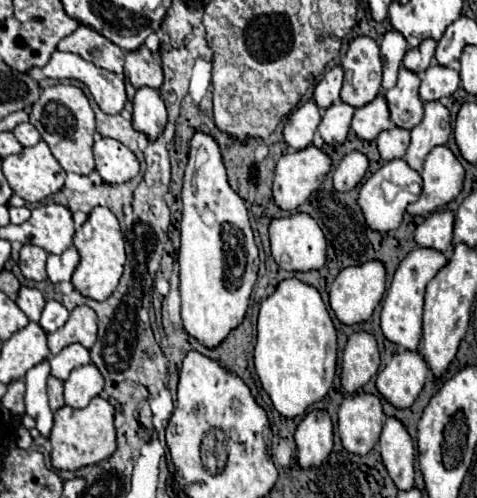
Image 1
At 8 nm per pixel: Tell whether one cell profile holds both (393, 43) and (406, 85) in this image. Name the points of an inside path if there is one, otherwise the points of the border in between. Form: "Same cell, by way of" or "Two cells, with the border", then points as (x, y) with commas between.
Two cells, with the border (384, 91), (390, 90), (391, 88), (393, 88), (393, 86), (395, 86), (396, 81), (398, 80), (398, 73), (402, 65)

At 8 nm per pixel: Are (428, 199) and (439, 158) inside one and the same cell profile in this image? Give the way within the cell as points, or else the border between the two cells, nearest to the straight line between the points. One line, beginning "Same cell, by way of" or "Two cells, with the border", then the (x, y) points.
Same cell, by way of (442, 184)

